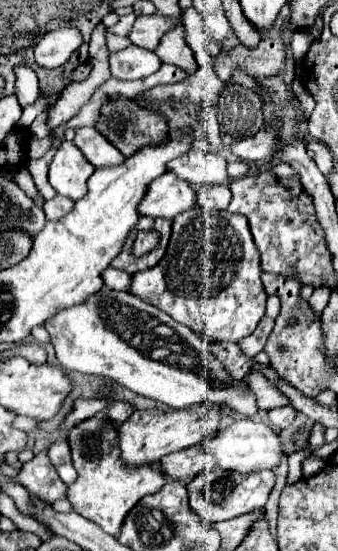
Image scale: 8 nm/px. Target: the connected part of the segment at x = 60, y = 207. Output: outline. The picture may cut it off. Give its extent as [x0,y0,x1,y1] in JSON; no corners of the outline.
[44,196,74,220]

